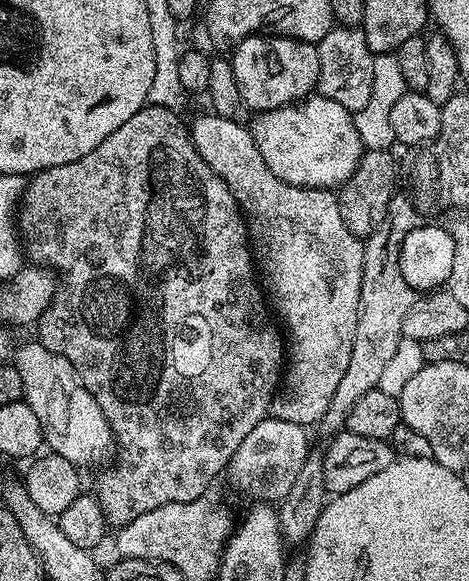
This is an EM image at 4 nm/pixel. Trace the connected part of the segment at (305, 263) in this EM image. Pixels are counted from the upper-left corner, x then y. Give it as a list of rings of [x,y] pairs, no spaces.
[[[207,111],[204,117],[199,117],[195,122],[190,122],[189,132],[191,141],[195,144],[195,149],[201,155],[201,159],[205,159],[208,165],[221,180],[229,187],[229,191],[234,195],[235,201],[239,204],[243,214],[243,220],[247,223],[247,235],[252,242],[259,241],[259,249],[257,245],[257,261],[260,266],[267,265],[267,281],[265,277],[265,285],[269,290],[269,297],[275,300],[274,312],[279,312],[278,320],[283,320],[282,328],[285,330],[285,372],[282,374],[281,380],[275,391],[275,398],[271,400],[270,416],[277,419],[285,419],[285,423],[297,423],[304,427],[314,426],[321,419],[321,415],[325,415],[329,403],[333,400],[333,395],[337,392],[337,387],[341,383],[341,378],[345,375],[345,367],[349,367],[349,355],[353,355],[353,339],[357,335],[357,329],[351,329],[351,297],[355,297],[358,301],[361,299],[361,287],[365,280],[363,274],[363,249],[362,244],[357,243],[355,236],[345,227],[345,219],[335,217],[335,208],[339,206],[338,196],[331,201],[323,201],[321,203],[321,189],[306,189],[303,193],[287,193],[287,189],[291,186],[284,181],[277,181],[273,175],[273,171],[269,171],[269,167],[265,163],[265,159],[261,159],[261,151],[257,151],[257,143],[253,139],[250,128],[244,124],[242,120],[234,121],[233,119],[225,119],[219,117],[213,111]]]

